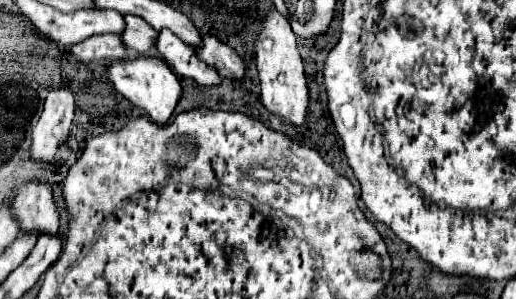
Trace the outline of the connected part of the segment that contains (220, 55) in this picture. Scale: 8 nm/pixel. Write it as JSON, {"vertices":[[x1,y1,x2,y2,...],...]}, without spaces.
{"vertices":[[203,35,203,47,197,51,199,59,205,61,207,65,215,67,221,77,233,79,233,81,243,81,245,79,245,61,225,43,211,35]]}

